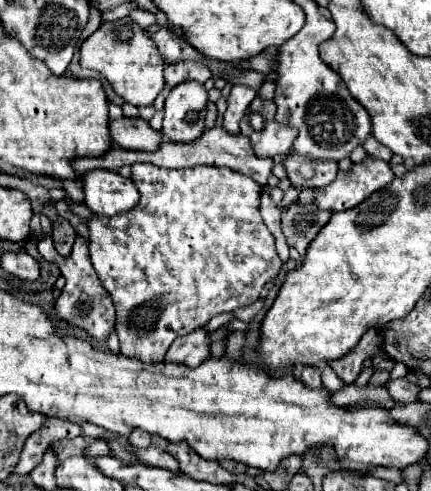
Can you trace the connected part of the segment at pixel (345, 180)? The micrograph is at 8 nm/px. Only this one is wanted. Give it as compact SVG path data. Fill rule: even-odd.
M367 158L361 164L353 164L349 172L337 174L337 178L315 190L315 204L323 210L349 210L369 198L373 192L389 186L395 180L389 164L383 160Z

